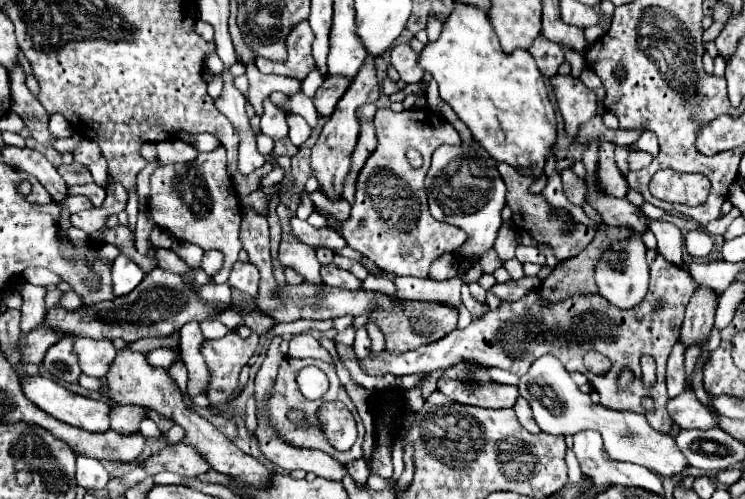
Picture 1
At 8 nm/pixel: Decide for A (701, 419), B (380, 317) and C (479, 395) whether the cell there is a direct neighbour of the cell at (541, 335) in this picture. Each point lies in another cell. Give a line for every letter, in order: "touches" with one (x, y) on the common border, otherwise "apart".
A: touches (667, 412)
B: touches (421, 345)
C: touches (467, 362)

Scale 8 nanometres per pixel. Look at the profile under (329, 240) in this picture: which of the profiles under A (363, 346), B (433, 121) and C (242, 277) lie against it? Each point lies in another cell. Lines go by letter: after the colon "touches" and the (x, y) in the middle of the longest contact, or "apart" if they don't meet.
A: apart
B: touches (343, 237)
C: apart

